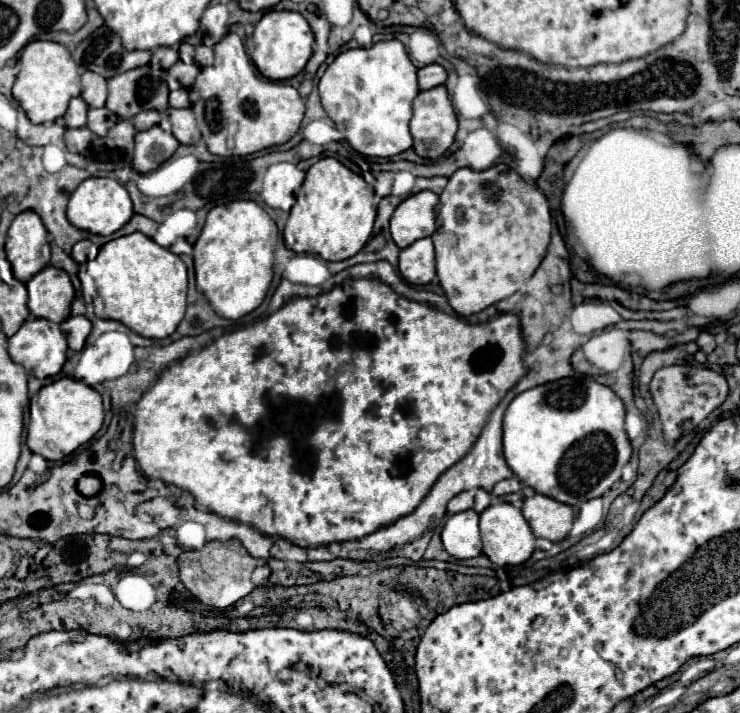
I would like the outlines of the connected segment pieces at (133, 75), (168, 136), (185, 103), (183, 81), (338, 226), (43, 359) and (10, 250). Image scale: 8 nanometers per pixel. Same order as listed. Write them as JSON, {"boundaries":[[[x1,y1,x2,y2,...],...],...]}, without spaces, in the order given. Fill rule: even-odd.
{"boundaries":[[[148,65,132,69,108,79,106,107,126,119,148,109,164,111,168,107,168,85,154,77]],[[158,125,146,131,138,131,132,165,138,173,148,173,160,167,166,159,170,159,178,145,180,143,176,141,176,137,172,133,162,131]],[[178,89,170,93,170,107,190,107,190,99,188,99,188,91,186,89]],[[178,61,176,65,172,65,170,67,170,71,168,71,168,75,170,77,174,77,182,87,192,87,192,83,194,83,194,79,196,79,196,75,200,73,200,67,198,65,186,65,184,61]],[[324,157,306,173,306,181,296,195,296,205,290,209,284,227,284,241,296,253,314,253,326,261,344,261,366,245,374,219,374,189,338,159]],[[32,317,18,329,18,333,14,333,8,339,8,353,10,353,12,361,24,365,26,371,32,371,34,377,38,377,38,379,58,375,66,363,66,351,68,351,68,345,66,345,66,337,64,337,60,325,52,323,48,319]],[[32,211,20,213,6,235,6,257,18,281,28,283,40,269,50,263,51,249,48,231,40,215]]]}

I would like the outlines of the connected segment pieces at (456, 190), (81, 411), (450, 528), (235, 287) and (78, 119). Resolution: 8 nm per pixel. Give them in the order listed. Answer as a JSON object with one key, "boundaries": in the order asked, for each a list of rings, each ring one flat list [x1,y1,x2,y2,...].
{"boundaries":[[[498,163,484,171,458,169,434,209,436,275,450,307,468,317,520,291,550,243,550,209,540,189,528,185,512,167]],[[62,377,50,385,44,385,30,399,30,423,26,443,32,453,42,455,48,461,60,461,74,453,80,445,88,443,104,423,102,397,82,381]],[[468,509,456,515,450,515,442,529,442,543,446,551,456,559,478,557,482,553,478,513,474,509]],[[232,201,226,205,216,205,208,211,204,229,194,243,194,269,197,289,206,295,212,309,226,319,240,319,254,311,266,297,272,281,272,261,274,247,278,239,278,227,270,215,256,201]],[[74,97,68,105,66,115,64,115,66,127,84,127,86,125,86,113,88,113,88,105,84,103,84,99]]]}

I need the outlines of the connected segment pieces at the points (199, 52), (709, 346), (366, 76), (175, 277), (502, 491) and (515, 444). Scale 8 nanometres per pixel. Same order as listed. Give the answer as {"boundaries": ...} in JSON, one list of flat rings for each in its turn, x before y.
{"boundaries":[[[198,45,196,47,196,63,200,65,200,67,208,67,208,65,212,65,212,61,214,61,214,51,212,51,212,47,206,47,206,45]],[[702,331,702,333,698,335,698,339,696,339,696,345,698,345,704,353,714,351,714,347,716,347,716,343,714,343,714,335,710,335,708,331]],[[398,39,378,41,368,49,360,47,340,53,334,63,328,65,326,73,320,79,320,99,324,111,334,121,334,125,346,129,346,139,350,141,350,145,358,153,370,157,394,157,412,147,412,135,408,125,412,119,412,101,418,93,420,89,416,79,416,67,412,65,404,45]],[[142,233,112,239,99,250,94,261,78,264,84,302,94,306,94,297,100,297,106,315,100,318,120,321,142,337,170,337,182,321,187,305,188,276,182,259]],[[512,477,512,479,504,479,504,481,496,483,494,489,492,489,492,493,494,493,496,497,502,497,502,495,508,495,508,493,520,491,520,487,522,487,522,483,520,483,516,477]],[[568,377,568,379,558,379,558,381,552,381,552,383,544,383,544,385,538,385,534,389,528,389,520,395,514,397,514,401,508,405,506,413,504,413,504,457,506,457,506,463,508,467,514,471,514,475,526,483,528,487,532,487,536,493,542,493,542,495,548,495,560,503,566,503,566,505,572,505,572,507,578,507,580,503,588,501,588,499,594,499,594,497,600,497,604,491,608,491,622,475,622,467,630,461,630,455,632,455,632,447,630,447,630,439,624,431,624,403,622,399,606,385,600,385,596,383,594,379,590,377]]]}

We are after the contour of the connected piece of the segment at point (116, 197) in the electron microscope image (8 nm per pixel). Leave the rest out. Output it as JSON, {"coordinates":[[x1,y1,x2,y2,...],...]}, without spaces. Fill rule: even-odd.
{"coordinates":[[90,177,82,181,72,193,68,203,68,221,72,221,72,225,76,225,78,229,84,229,96,235,116,233,120,227,124,227,130,221,132,215,134,215,132,201,126,187,110,177]]}

